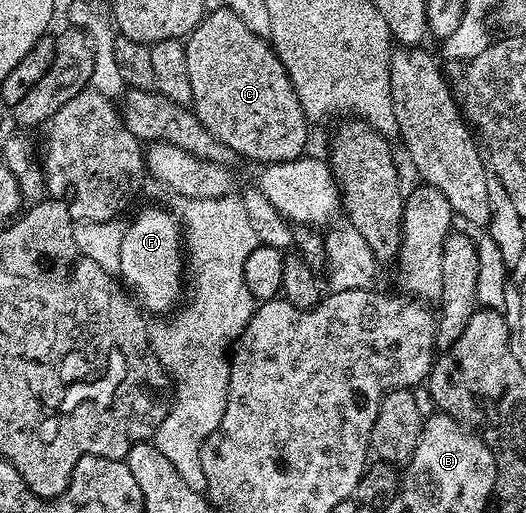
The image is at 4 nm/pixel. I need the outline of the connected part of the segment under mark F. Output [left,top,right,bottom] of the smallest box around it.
[118,209,185,315]

